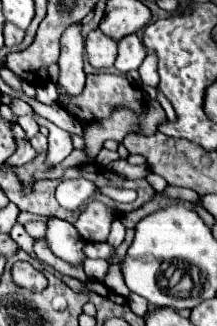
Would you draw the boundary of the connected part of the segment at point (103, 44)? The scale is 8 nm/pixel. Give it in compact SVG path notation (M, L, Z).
M96 29L86 39L86 55L92 67L98 69L112 67L118 55L118 43L108 35L104 35L100 29Z

